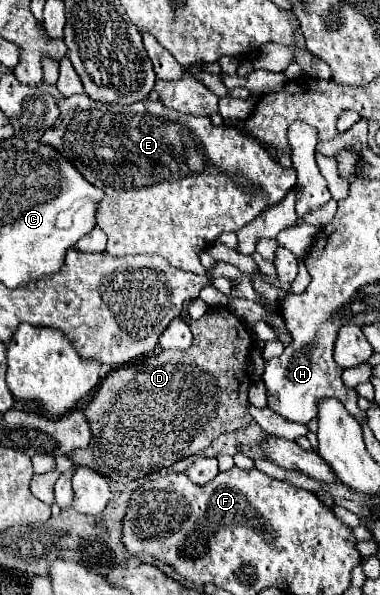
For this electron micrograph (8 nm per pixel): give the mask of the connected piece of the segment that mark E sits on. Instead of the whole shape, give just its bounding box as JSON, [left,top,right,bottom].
[41,93,297,275]

